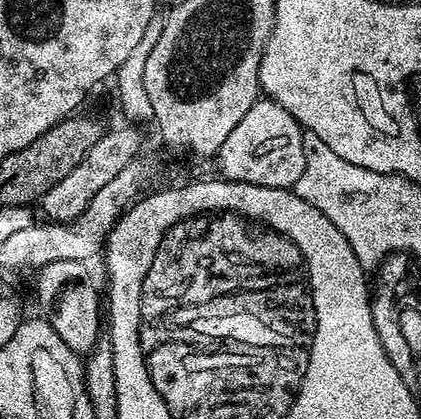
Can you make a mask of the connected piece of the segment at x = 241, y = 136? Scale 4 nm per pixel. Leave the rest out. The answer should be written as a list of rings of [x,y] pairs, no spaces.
[[[260,99],[253,103],[253,107],[245,114],[245,119],[233,127],[233,132],[225,143],[221,143],[217,154],[219,161],[218,176],[224,181],[240,181],[257,187],[273,187],[274,189],[294,190],[297,179],[301,179],[301,171],[305,171],[305,147],[303,146],[304,128],[281,107],[281,103],[270,99]]]

